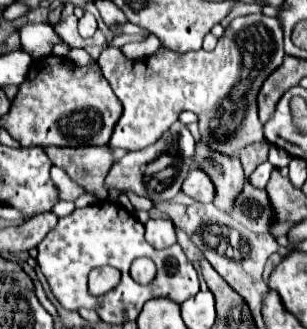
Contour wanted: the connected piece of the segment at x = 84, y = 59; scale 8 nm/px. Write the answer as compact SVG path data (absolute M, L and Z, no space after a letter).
M72 48L67 58L77 66L88 66L91 62L91 56L84 49Z

